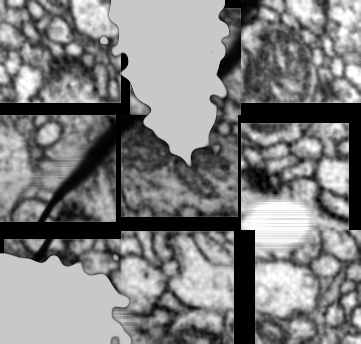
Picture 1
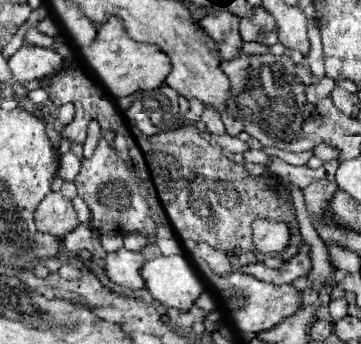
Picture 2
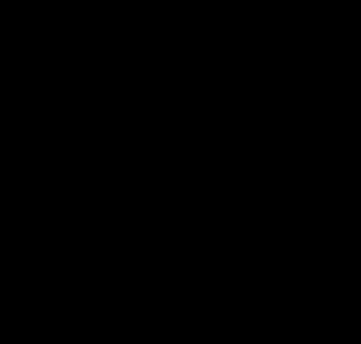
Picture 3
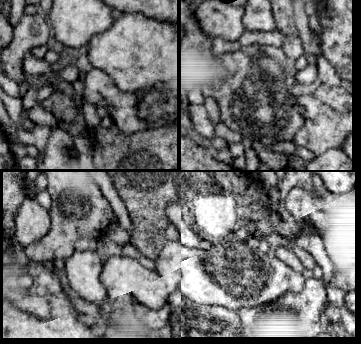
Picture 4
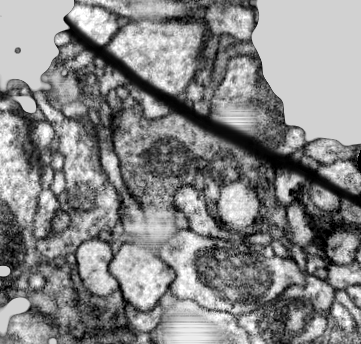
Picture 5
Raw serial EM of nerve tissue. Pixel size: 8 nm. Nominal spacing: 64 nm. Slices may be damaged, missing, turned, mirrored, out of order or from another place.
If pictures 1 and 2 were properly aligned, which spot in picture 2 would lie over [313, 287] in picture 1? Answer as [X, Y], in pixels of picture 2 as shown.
[301, 300]

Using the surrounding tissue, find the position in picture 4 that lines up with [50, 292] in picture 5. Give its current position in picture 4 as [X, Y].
[38, 297]

